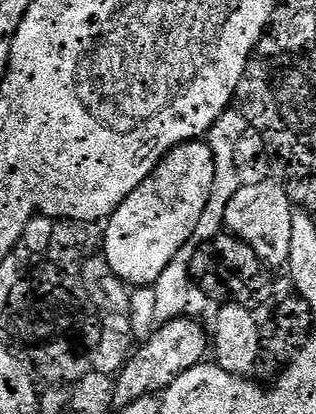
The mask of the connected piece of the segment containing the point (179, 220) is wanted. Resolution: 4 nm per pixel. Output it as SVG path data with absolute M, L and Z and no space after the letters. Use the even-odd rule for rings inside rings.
M190 139L179 143L164 155L162 161L149 174L145 181L137 186L133 193L126 196L118 208L123 211L123 227L131 231L151 231L151 239L159 235L159 243L171 235L171 239L179 239L179 231L183 231L183 242L196 227L203 211L211 204L215 193L216 152L202 139ZM175 159L175 163L171 163Z

